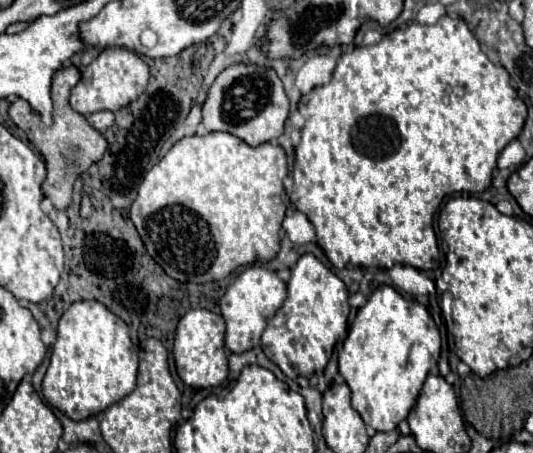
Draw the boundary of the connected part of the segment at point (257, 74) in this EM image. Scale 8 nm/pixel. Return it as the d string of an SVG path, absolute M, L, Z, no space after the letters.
M243 63L231 65L225 71L221 71L221 75L211 85L209 97L203 105L203 123L209 131L231 133L231 135L243 139L251 147L273 141L279 135L283 135L287 115L289 115L289 99L283 91L283 85L281 85L281 79L277 77L277 73L273 69L267 69L267 67L255 67L255 65L243 65Z

